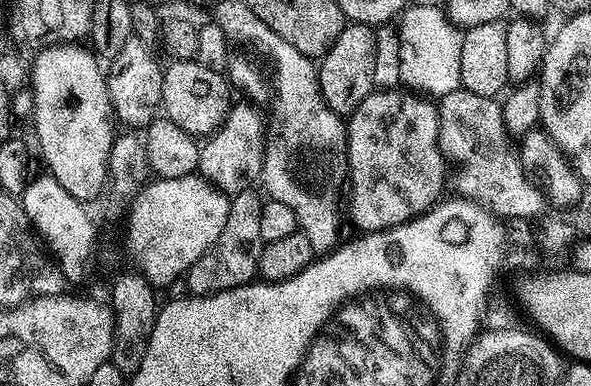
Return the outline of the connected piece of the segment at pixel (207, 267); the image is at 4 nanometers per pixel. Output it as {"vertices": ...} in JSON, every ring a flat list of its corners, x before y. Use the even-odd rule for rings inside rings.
{"vertices":[[250,188,232,195,229,200,227,224,223,224,223,232,219,240,210,246,199,260,184,275,183,282,189,285,188,293,193,296,221,294,236,286,248,286,258,277,260,254,263,247,259,236,259,212,263,201,262,195,256,194,256,189]]}

